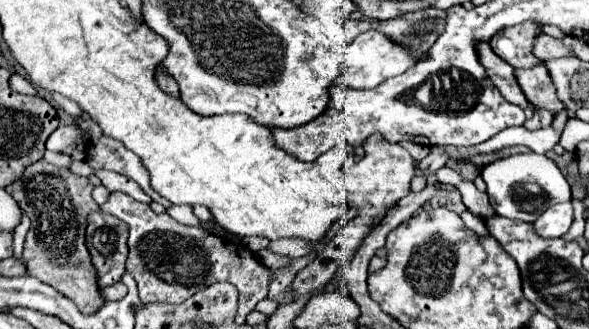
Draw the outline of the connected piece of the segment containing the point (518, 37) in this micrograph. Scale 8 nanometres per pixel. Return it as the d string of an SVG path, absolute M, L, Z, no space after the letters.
M525 20L517 26L503 28L489 42L493 52L503 58L513 68L528 69L541 64L539 58L533 56L533 40L541 34L541 24L533 20Z

